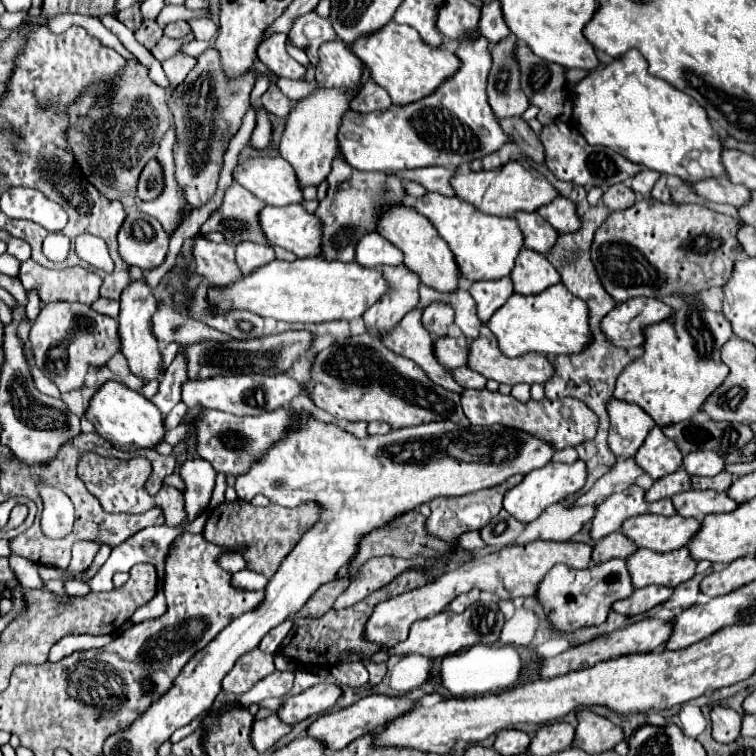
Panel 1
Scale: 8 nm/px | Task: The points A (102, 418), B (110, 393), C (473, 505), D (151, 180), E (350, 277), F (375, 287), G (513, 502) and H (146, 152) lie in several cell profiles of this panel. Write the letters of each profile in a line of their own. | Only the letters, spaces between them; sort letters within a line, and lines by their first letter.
A B
C
D
E F
G
H

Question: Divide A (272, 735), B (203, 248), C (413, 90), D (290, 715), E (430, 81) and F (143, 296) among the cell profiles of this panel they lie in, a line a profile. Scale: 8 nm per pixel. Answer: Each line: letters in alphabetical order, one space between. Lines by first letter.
A
B
C E
D
F

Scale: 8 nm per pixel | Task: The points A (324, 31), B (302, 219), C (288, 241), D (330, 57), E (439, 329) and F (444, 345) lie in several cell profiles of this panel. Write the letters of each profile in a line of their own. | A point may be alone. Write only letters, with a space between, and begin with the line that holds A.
A
B C
D
E
F

